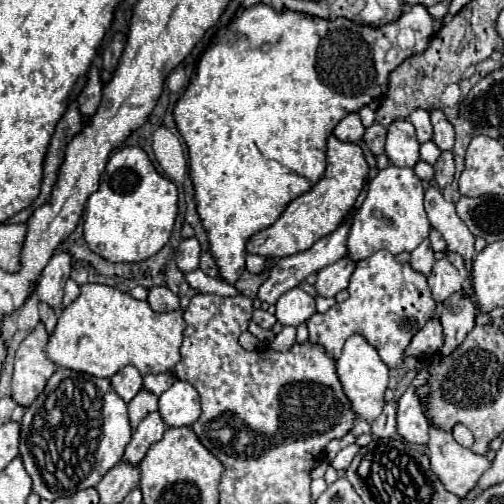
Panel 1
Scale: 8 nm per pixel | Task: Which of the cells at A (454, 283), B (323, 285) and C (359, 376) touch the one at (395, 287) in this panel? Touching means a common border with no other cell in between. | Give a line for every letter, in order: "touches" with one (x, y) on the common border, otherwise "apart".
A: touches (430, 291)
B: touches (351, 274)
C: touches (369, 342)

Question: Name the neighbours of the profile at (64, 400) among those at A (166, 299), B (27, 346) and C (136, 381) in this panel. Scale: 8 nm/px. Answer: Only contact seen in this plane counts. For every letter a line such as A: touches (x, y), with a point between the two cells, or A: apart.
A: apart
B: touches (43, 389)
C: touches (116, 391)

